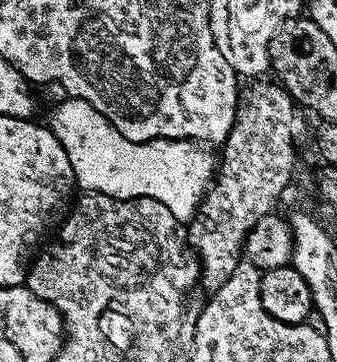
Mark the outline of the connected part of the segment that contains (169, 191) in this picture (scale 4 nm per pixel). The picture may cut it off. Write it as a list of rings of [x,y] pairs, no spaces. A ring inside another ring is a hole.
[[[64,98],[64,101],[52,112],[50,127],[53,134],[62,142],[62,150],[66,150],[66,158],[70,158],[70,166],[76,175],[76,183],[85,193],[101,192],[104,196],[113,196],[119,200],[133,200],[139,196],[154,198],[174,214],[174,218],[187,222],[196,215],[196,207],[204,197],[214,180],[214,156],[207,147],[191,140],[147,140],[134,143],[113,126],[110,121],[90,102],[75,98]]]

